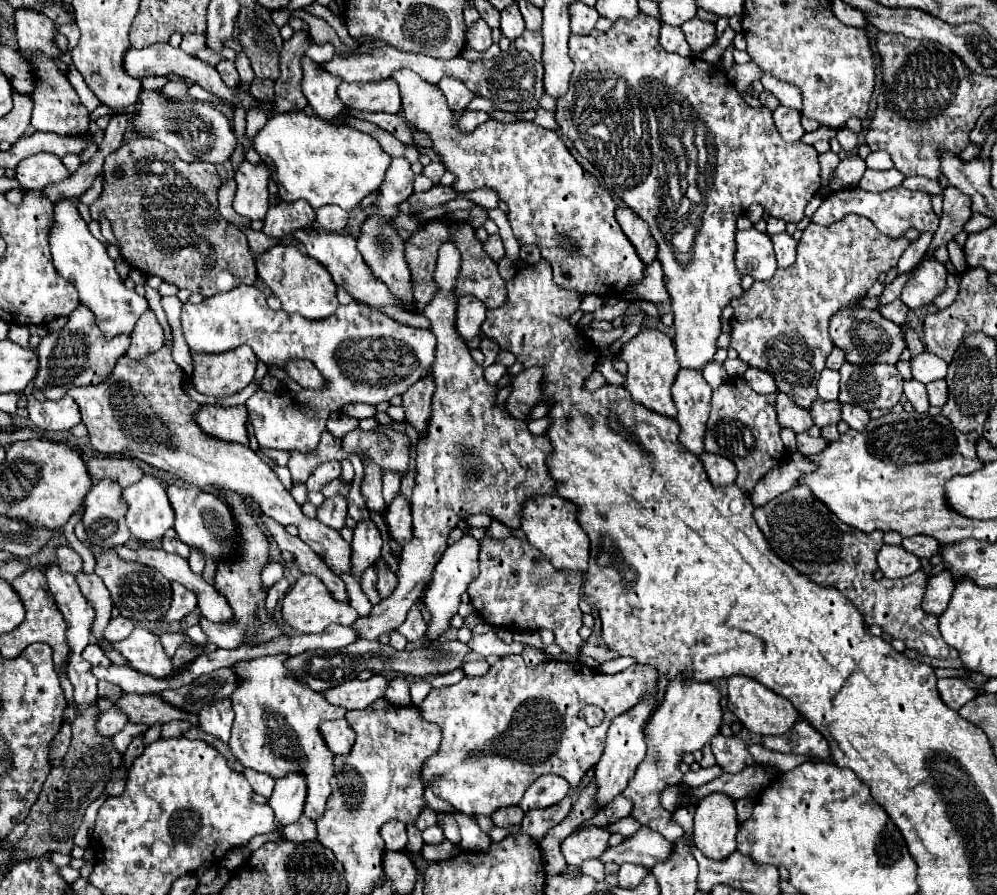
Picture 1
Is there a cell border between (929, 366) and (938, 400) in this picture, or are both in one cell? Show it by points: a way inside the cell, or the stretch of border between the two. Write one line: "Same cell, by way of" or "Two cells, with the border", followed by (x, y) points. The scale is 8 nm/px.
Two cells, with the border (925, 385), (930, 384), (930, 382), (945, 379)

